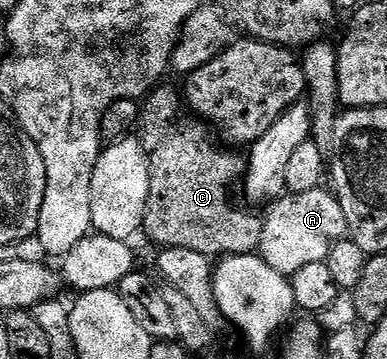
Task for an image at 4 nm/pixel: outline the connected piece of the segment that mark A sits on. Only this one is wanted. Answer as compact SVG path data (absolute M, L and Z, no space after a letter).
M324 191L309 192L306 196L285 195L275 201L267 209L268 216L263 217L264 229L258 254L283 276L292 277L302 270L302 266L310 266L310 262L327 261L330 250L334 250L338 241L348 236L342 206L331 191Z

